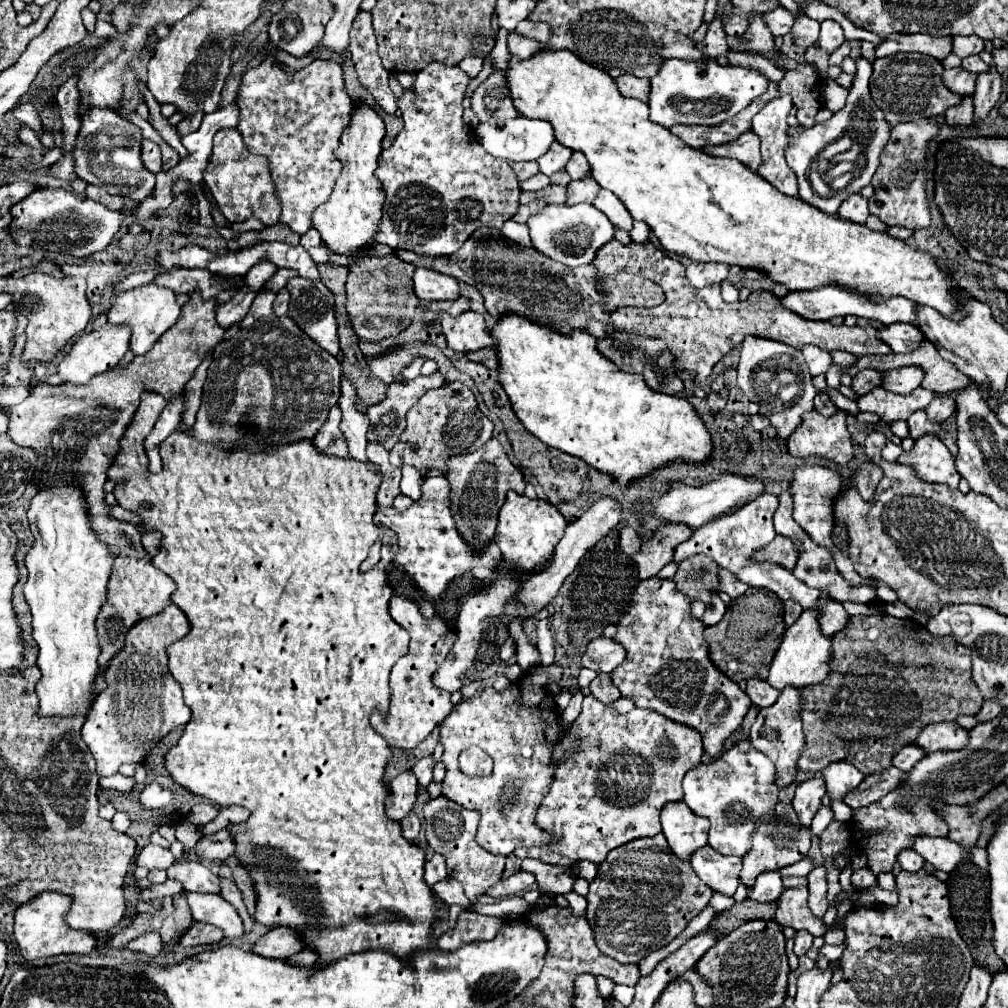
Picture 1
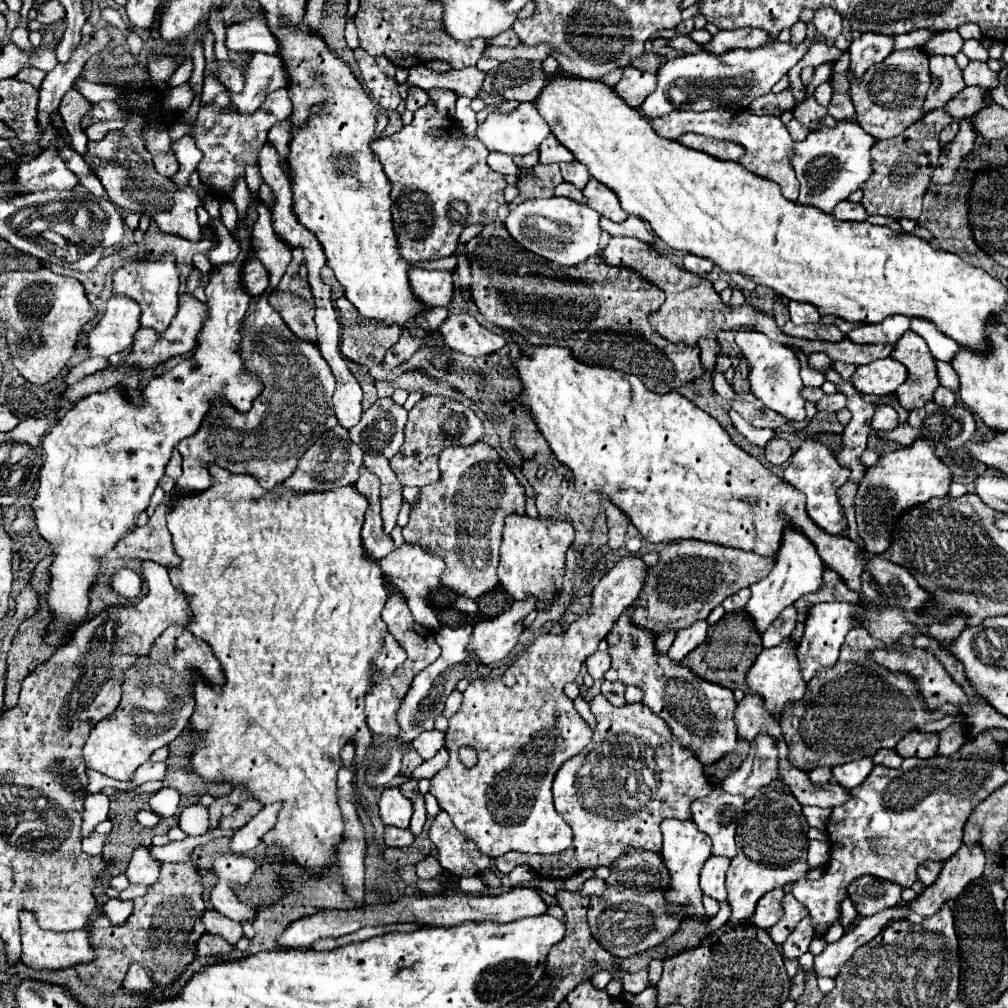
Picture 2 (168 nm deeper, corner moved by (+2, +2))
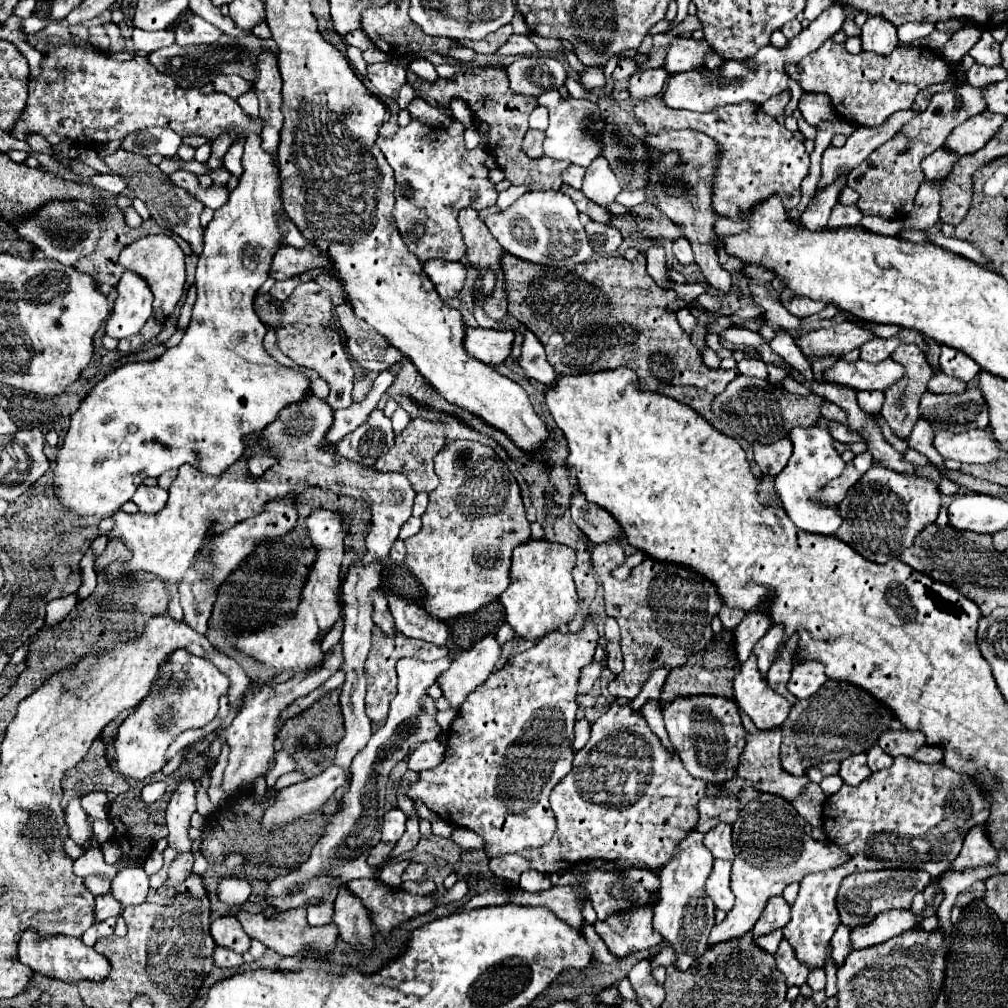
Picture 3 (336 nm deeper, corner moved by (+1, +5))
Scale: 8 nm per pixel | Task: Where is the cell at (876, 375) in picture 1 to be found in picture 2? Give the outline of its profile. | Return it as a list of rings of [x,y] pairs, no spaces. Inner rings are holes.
[[[836,392],[832,396],[824,396],[822,400],[816,402],[818,410],[826,410],[826,412],[838,412],[846,406],[846,396],[842,392]]]

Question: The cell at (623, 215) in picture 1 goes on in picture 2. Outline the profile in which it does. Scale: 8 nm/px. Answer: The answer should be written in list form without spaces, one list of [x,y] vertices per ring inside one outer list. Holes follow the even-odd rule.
[[[590,176],[588,184],[586,184],[586,188],[582,192],[584,192],[586,200],[588,200],[588,206],[592,206],[598,214],[606,216],[612,222],[624,222],[626,220],[628,214],[622,210],[616,194],[608,186],[604,186],[602,182],[596,182]]]

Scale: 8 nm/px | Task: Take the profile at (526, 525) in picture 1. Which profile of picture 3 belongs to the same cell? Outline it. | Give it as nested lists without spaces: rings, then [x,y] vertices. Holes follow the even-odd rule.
[[[529,539],[513,549],[509,587],[501,593],[505,615],[515,635],[521,639],[541,639],[545,633],[565,625],[577,611],[577,591],[573,583],[573,565],[577,551],[569,545],[547,539]]]

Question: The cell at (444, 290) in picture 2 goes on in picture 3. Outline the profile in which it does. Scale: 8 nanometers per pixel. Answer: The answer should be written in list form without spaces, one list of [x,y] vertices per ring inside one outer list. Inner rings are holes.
[[[431,259],[431,261],[423,263],[423,271],[431,279],[431,283],[435,285],[435,289],[443,301],[451,301],[453,297],[457,297],[457,293],[463,287],[463,281],[465,281],[463,263]]]

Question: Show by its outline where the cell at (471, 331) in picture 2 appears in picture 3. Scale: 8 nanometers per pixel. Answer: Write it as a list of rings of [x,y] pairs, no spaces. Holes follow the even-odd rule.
[[[465,327],[463,347],[469,355],[477,357],[479,361],[487,365],[497,365],[509,357],[513,339],[515,339],[513,331]]]

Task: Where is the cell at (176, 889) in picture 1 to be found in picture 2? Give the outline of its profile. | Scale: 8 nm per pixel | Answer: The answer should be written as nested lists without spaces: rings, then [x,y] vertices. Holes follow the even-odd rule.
[[[112,898],[104,906],[100,906],[100,914],[106,916],[112,926],[120,926],[132,914],[132,902],[122,902],[118,898]]]

